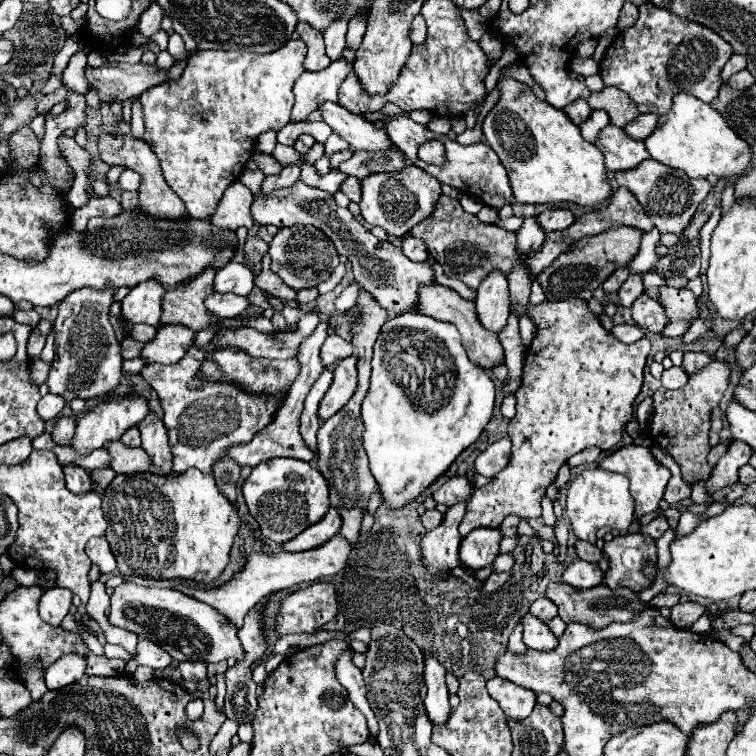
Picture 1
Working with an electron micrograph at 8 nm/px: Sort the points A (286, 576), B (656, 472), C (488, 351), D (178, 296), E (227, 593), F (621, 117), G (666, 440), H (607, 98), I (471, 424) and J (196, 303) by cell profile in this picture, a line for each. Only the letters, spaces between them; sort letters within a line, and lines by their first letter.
A E
B
C
D J
F H
G
I

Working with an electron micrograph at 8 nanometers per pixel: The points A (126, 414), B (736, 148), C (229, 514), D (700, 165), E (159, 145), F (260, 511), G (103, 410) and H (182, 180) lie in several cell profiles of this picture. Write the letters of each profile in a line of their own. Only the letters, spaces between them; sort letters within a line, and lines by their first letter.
A G
B D
C
E H
F

